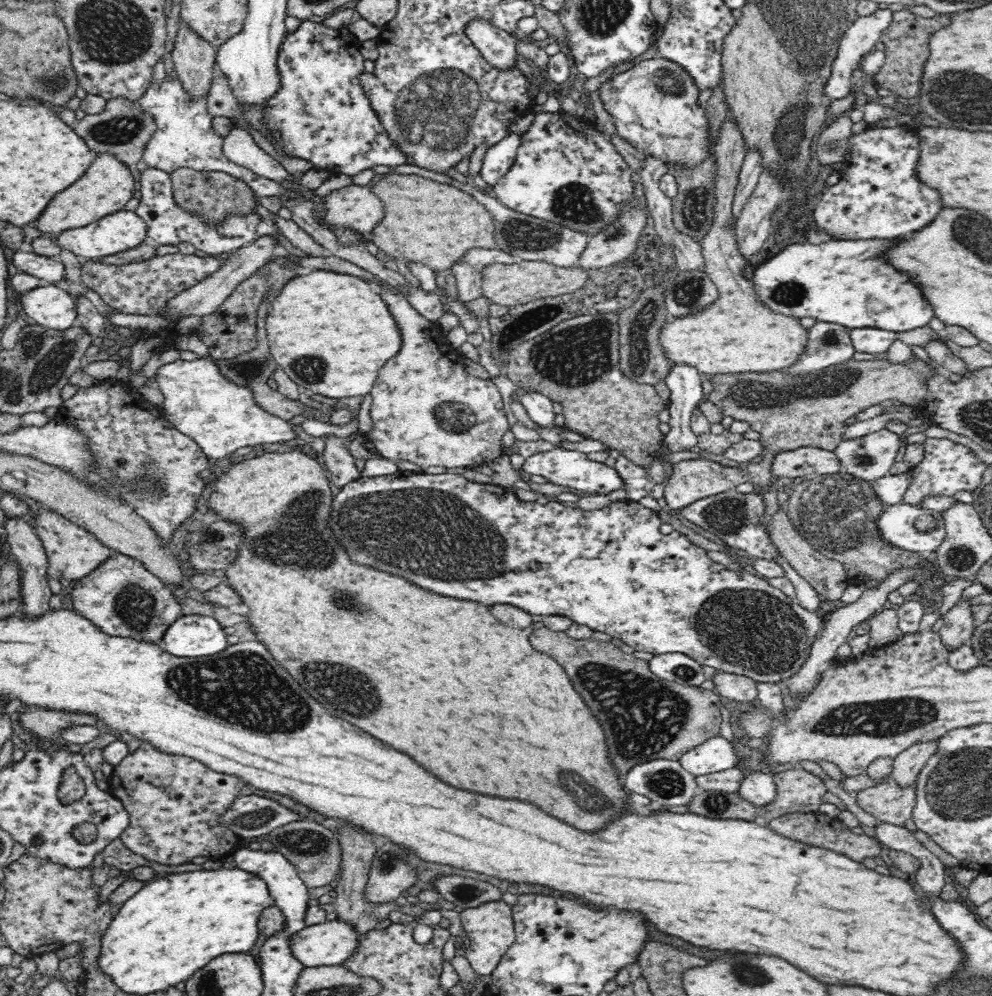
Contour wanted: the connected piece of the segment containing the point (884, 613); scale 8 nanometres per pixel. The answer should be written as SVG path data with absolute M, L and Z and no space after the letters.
M889 606L869 617L868 626L870 626L870 648L893 643L902 634L898 626L897 610Z

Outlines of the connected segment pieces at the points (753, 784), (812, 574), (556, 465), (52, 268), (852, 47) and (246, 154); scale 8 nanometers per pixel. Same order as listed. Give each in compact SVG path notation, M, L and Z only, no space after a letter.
M744 754L736 760L734 767L742 773L737 793L756 807L766 806L775 797L776 785L772 781L773 776L752 770L749 760L750 756L744 756Z
M779 508L766 520L765 531L766 534L769 534L776 553L782 556L806 582L809 582L818 594L823 594L828 600L838 600L842 596L844 589L850 584L842 564L814 550L798 534L786 509Z
M556 446L550 452L534 454L529 456L521 468L527 476L542 476L547 482L556 484L556 486L566 486L572 490L580 490L588 495L604 494L614 490L624 490L624 479L620 478L620 473L616 472L614 467L606 465L604 462L598 462L586 457L586 453L578 452L571 446L560 448Z
M15 250L12 264L19 273L36 276L42 283L63 285L65 267L58 258L46 258L34 252Z
M877 9L868 16L857 17L849 23L847 29L841 36L839 47L837 48L836 58L832 62L831 73L826 81L825 95L831 99L841 99L852 90L852 74L862 58L870 51L878 47L879 38L885 28L890 24L892 13L888 9Z
M239 128L230 129L230 133L222 140L221 153L232 164L248 168L258 176L275 181L292 177L282 164L254 143L250 134Z

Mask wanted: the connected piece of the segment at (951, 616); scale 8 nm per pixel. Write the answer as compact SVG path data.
M961 596L958 602L942 615L943 624L938 633L945 645L945 650L969 642L974 634L974 613L972 601Z

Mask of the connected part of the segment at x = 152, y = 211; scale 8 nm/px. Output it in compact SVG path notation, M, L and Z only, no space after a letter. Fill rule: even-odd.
M147 168L140 173L140 198L135 213L147 224L148 238L152 238L158 244L173 244L178 242L190 242L194 248L204 250L206 254L227 255L238 248L242 248L254 242L257 238L256 226L262 221L258 214L234 214L226 218L220 226L204 226L197 214L186 214L178 208L174 202L171 189L171 176L163 170Z

